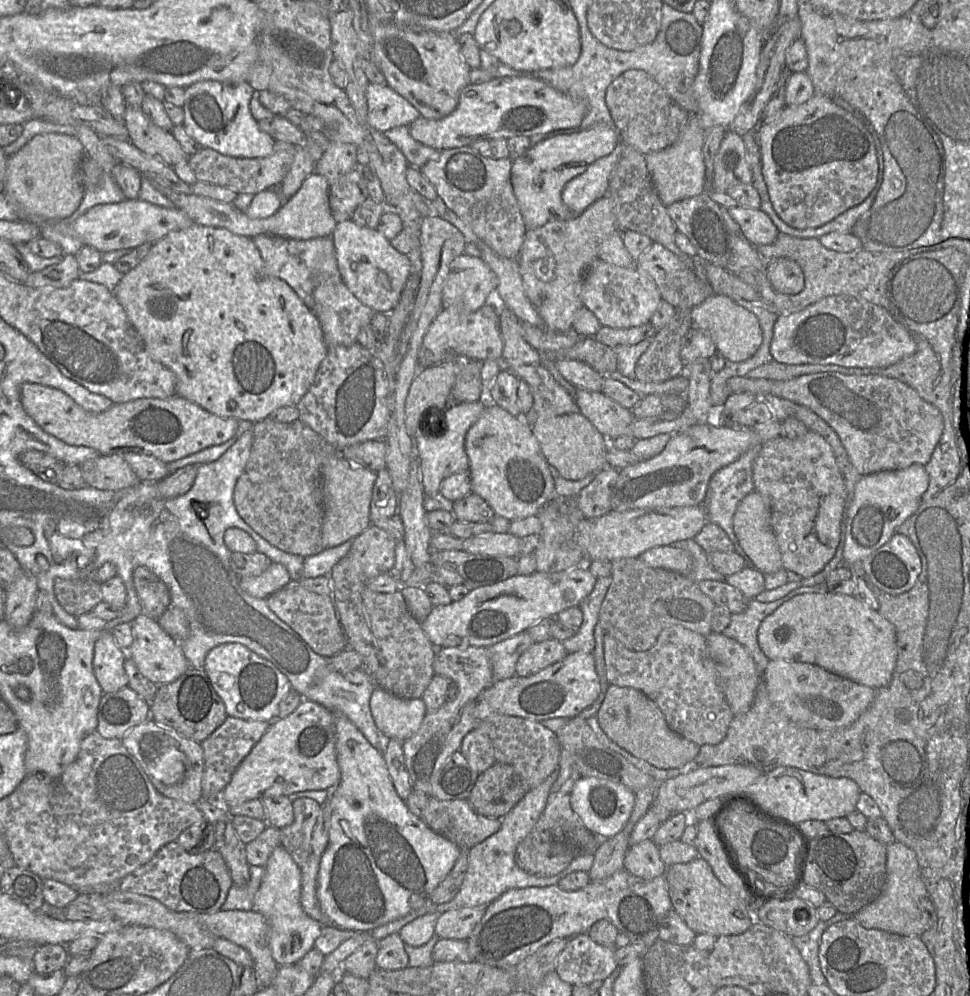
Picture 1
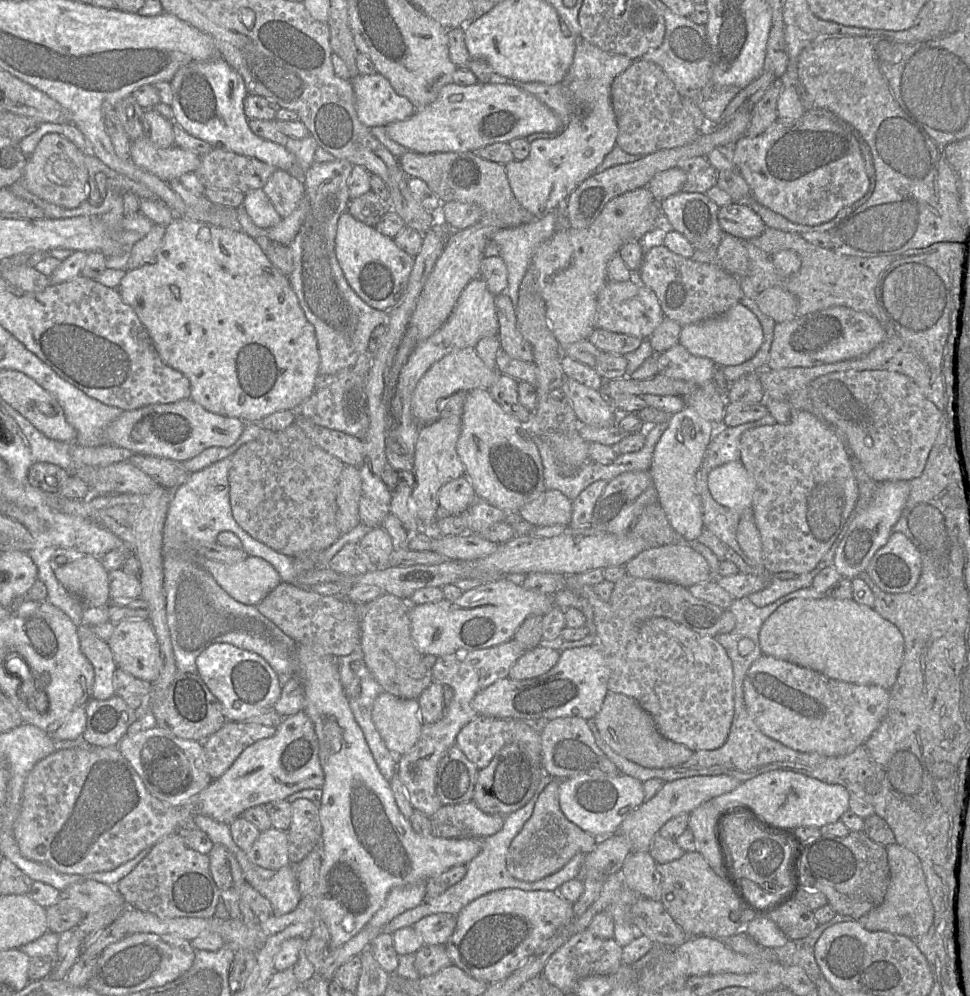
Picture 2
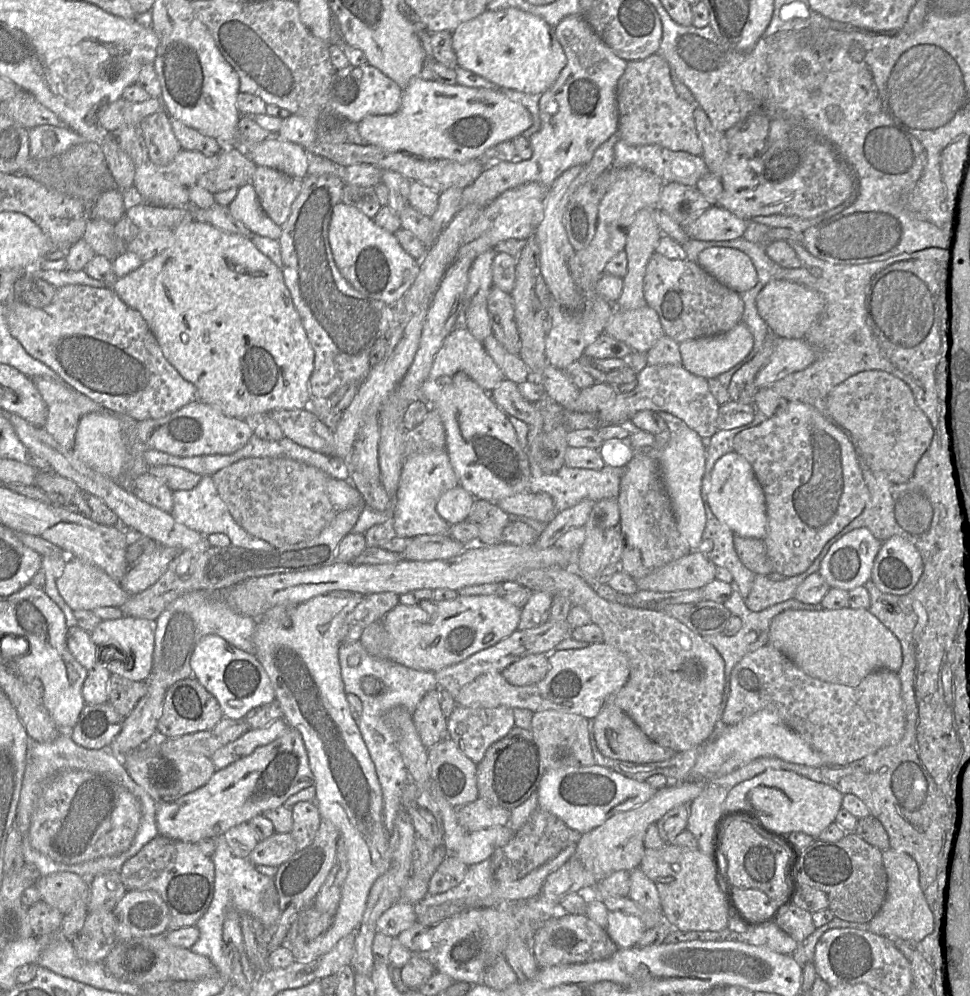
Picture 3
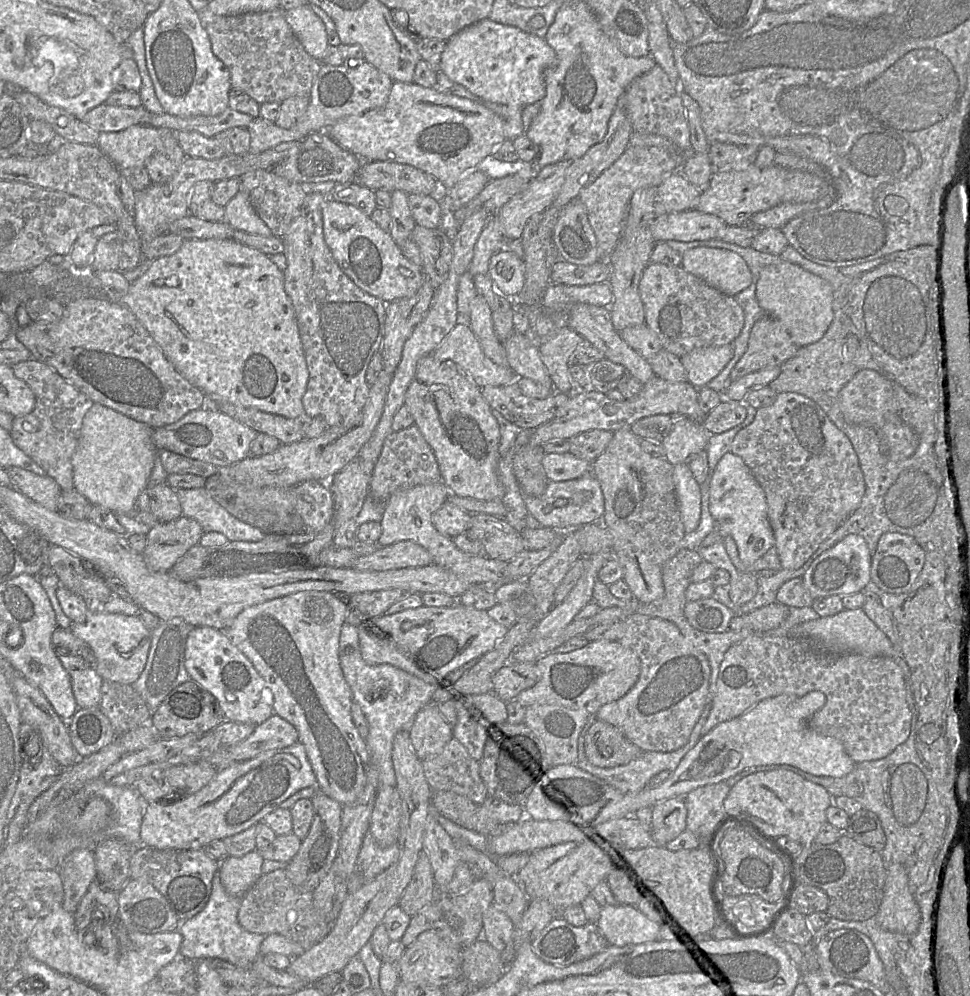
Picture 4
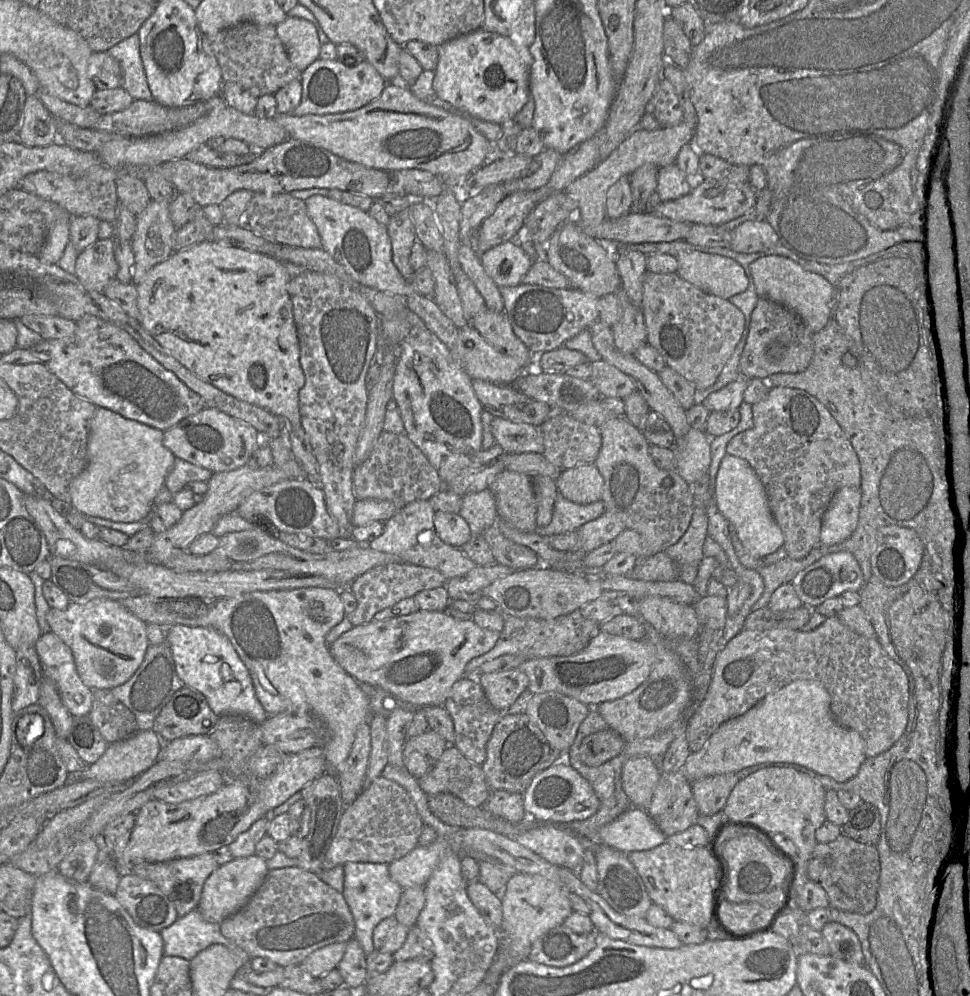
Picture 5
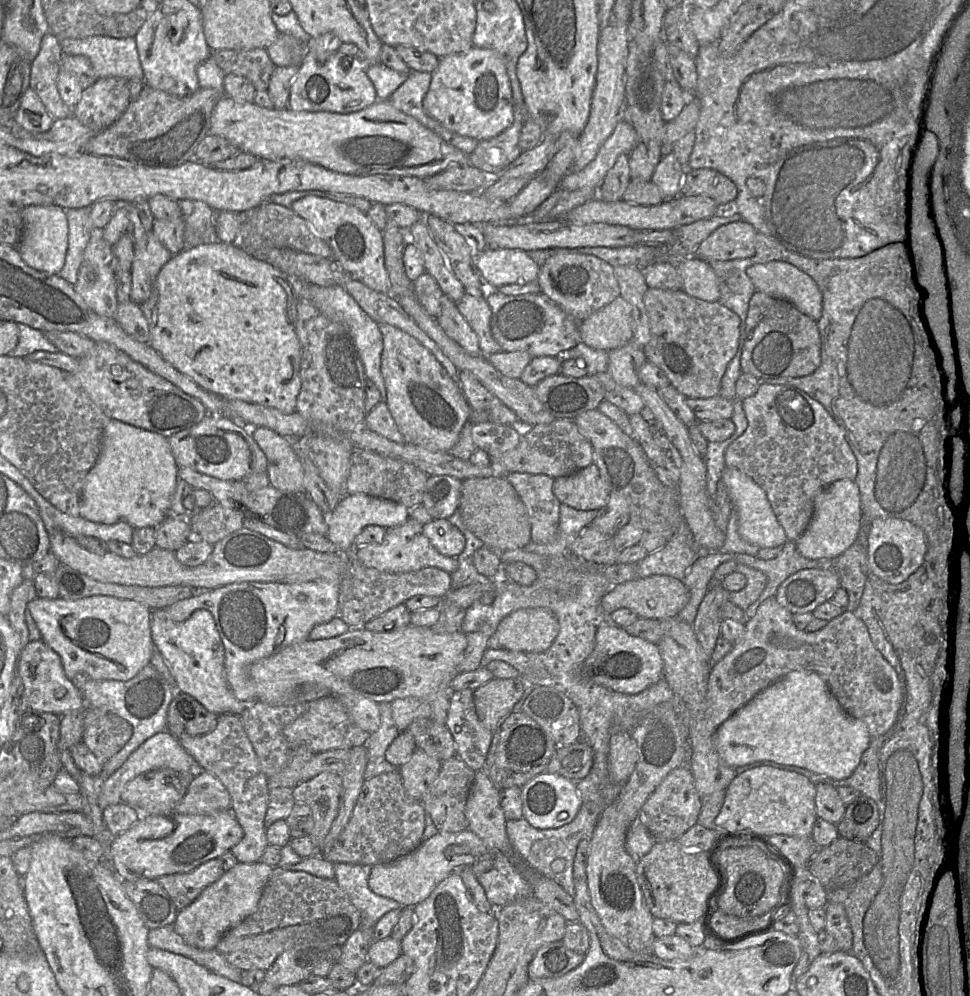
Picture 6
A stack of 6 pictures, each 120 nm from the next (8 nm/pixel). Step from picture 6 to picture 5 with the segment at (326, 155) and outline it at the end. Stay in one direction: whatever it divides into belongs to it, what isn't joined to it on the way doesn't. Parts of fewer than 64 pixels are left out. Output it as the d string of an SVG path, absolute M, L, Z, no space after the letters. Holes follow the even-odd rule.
M401 82L387 83L381 95L369 104L349 112L327 115L305 115L297 117L291 114L277 115L289 139L309 142L323 148L347 161L361 164L367 168L396 172L405 169L421 169L441 177L444 190L433 202L434 213L443 236L444 253L454 275L461 270L458 260L460 247L460 216L463 202L462 187L465 180L480 168L492 155L493 143L479 133L467 117L456 115L441 108L429 105L416 98L409 87Z

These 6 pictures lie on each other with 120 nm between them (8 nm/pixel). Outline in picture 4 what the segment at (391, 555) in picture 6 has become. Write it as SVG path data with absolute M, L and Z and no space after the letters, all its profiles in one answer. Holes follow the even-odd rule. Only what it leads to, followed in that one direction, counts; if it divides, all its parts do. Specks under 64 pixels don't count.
M443 481L418 485L394 493L385 502L385 511L381 520L382 534L377 542L381 546L389 546L405 540L418 543L429 552L432 564L450 570L470 584L492 585L495 590L502 584L519 580L508 576L508 562L486 555L477 556L466 553L455 545L453 538L448 538L437 531L433 523L433 515L448 500L450 494Z

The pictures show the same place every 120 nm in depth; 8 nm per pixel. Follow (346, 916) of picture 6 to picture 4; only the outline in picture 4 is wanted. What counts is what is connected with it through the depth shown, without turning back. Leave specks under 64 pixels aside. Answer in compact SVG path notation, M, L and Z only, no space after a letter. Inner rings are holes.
M284 870L262 874L258 881L243 895L237 914L239 924L251 933L268 936L279 934L297 942L304 950L324 939L330 924L323 921L313 904L313 893L300 891L287 878Z

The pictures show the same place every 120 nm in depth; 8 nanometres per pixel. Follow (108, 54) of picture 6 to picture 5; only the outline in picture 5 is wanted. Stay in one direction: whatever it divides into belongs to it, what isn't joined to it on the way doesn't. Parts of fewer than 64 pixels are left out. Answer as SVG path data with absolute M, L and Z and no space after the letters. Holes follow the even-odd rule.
M138 33L116 44L107 53L120 64L122 76L120 88L125 89L134 100L154 101L141 60Z

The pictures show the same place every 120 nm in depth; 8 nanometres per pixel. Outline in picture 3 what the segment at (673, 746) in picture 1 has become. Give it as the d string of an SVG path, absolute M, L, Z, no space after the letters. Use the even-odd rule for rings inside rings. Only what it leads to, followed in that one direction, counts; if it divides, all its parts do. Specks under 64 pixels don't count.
M606 703L593 720L593 734L597 747L606 757L633 763L651 763L668 760L677 753L652 741L623 710L613 703Z

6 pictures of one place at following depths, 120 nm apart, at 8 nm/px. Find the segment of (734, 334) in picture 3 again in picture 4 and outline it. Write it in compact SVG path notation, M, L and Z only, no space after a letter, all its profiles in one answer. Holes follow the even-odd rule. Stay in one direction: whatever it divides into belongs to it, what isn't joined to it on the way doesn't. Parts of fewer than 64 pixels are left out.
M733 343L701 347L680 357L686 370L687 381L696 388L703 388L714 379L733 357Z

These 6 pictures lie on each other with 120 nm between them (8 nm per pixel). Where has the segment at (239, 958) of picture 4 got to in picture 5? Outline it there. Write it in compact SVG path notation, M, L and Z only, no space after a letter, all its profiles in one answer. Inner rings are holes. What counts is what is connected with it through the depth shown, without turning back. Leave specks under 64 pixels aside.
M198 909L179 917L172 925L162 929L163 955L192 960L213 944L227 948L237 946L220 932L220 923L206 921Z

